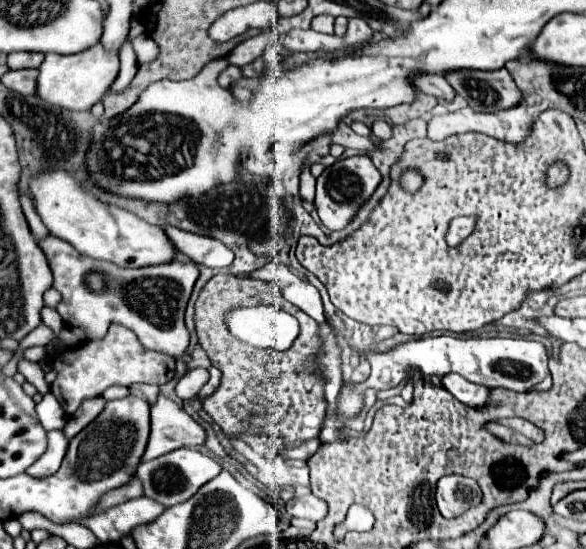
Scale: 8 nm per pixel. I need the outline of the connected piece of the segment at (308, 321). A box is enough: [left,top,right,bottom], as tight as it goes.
[195,274,327,444]

